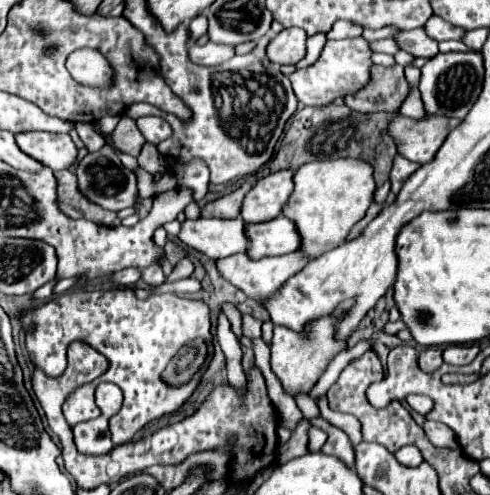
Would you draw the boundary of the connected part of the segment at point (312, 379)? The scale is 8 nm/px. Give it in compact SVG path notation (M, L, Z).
M354 299L342 301L332 315L320 317L316 321L306 323L304 329L302 329L302 333L286 329L286 327L280 327L280 325L274 327L272 371L278 375L278 379L282 381L282 385L284 385L284 389L286 389L288 395L310 393L310 389L316 385L316 381L320 379L320 375L326 371L330 359L336 353L340 353L342 349L346 349L346 341L342 341L342 339L336 337L336 325L342 319L342 315L350 311L350 307L354 307Z

